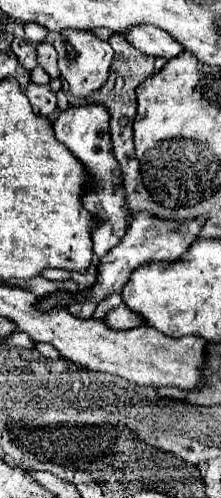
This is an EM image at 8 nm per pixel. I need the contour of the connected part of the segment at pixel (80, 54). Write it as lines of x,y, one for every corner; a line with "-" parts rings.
68,30
54,40
54,48
58,52
58,68
62,78
66,78
70,94
76,98
90,98
94,92
98,92
106,80
108,80
108,70
112,62
112,48
106,40
96,38
90,32
84,30

